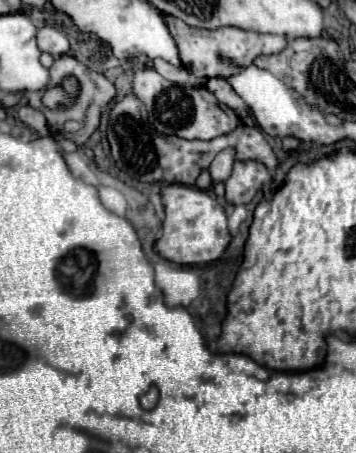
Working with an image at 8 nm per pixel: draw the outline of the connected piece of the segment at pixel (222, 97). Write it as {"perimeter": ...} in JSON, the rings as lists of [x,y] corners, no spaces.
{"perimeter":[[[210,78],[210,80],[206,82],[206,88],[208,88],[210,92],[214,92],[214,96],[216,96],[222,104],[226,104],[228,108],[232,108],[240,118],[250,114],[250,108],[246,108],[244,100],[230,88],[230,84],[228,84],[224,78]]]}

